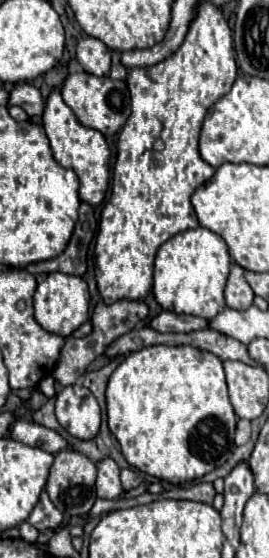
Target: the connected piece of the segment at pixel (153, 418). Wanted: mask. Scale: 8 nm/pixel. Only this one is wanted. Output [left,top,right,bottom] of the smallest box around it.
[106,345,236,483]

